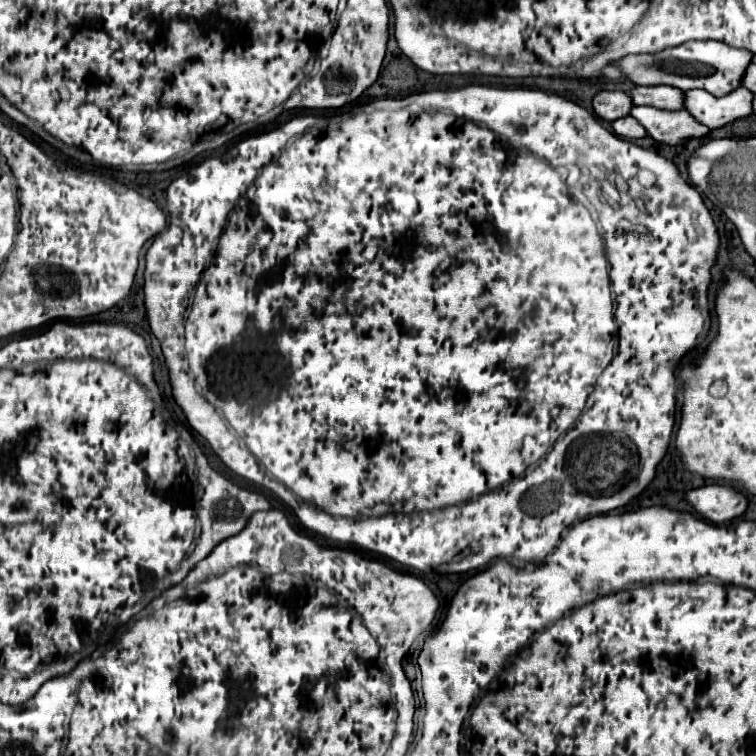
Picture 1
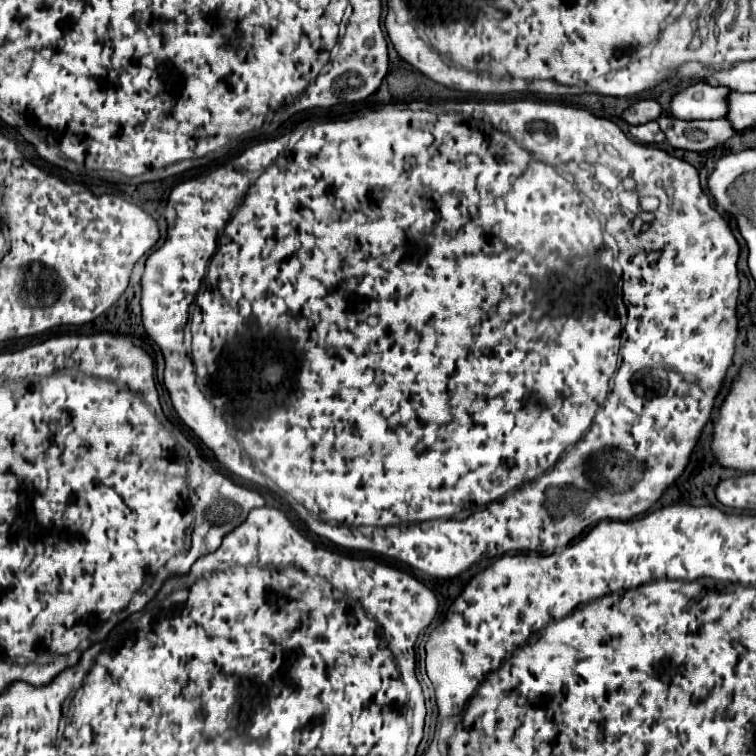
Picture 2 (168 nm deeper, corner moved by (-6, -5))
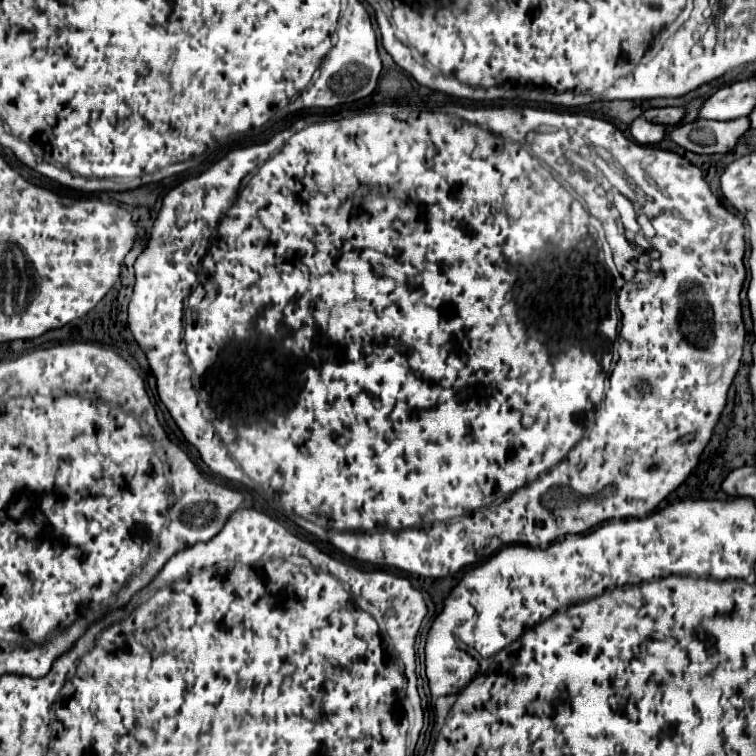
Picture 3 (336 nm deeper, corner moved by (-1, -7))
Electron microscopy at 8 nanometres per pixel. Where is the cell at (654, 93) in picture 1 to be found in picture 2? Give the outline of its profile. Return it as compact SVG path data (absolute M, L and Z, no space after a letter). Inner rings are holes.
M697 83L677 93L671 101L673 117L691 119L723 119L727 115L727 95L729 87L713 87L707 83Z

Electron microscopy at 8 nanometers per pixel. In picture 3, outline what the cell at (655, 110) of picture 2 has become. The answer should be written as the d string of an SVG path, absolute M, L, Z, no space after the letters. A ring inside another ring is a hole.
M664 107L664 109L648 109L644 113L646 121L660 125L676 125L684 117L684 107Z

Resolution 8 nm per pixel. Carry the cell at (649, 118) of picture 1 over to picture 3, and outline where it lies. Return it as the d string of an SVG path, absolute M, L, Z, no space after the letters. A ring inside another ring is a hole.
M740 117L734 121L706 121L696 119L692 123L680 123L668 131L668 137L686 151L692 153L726 153L738 137L748 131L748 119Z

